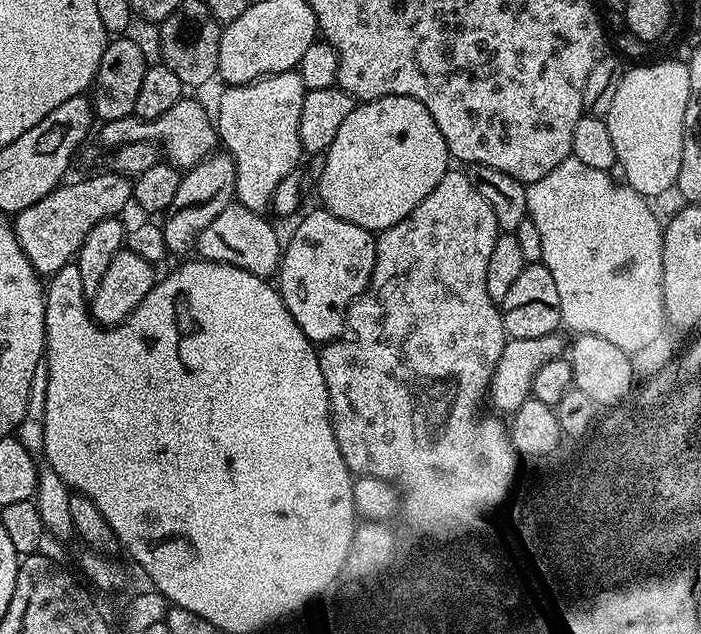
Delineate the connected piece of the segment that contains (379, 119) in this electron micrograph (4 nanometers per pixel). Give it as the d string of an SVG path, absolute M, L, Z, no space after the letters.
M383 96L377 100L365 100L357 103L350 118L346 118L346 122L342 122L338 134L334 134L334 142L328 147L325 170L318 183L319 203L327 208L330 214L334 214L346 222L354 222L354 226L362 226L367 232L379 234L390 226L402 222L402 218L406 218L406 214L410 214L410 210L414 210L414 206L418 206L418 202L422 202L422 198L426 198L426 194L430 194L430 190L434 190L434 186L438 186L438 182L442 182L442 178L449 171L450 157L446 142L442 138L442 130L438 130L438 122L434 122L434 118L430 118L430 110L426 110L426 106L422 106L422 102L409 96Z

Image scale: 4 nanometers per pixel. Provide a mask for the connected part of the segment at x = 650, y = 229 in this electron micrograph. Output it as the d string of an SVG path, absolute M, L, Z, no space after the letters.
M574 159L563 160L546 178L538 178L538 182L527 185L528 190L528 219L538 226L538 235L542 238L542 262L550 270L554 283L558 285L558 306L560 307L560 319L563 327L573 328L573 333L598 334L598 338L606 338L606 342L614 342L623 352L637 354L656 335L665 325L666 317L664 315L664 299L662 298L662 242L664 241L664 229L662 220L652 213L652 208L645 197L640 196L626 182L615 180L615 175L594 170L591 166L586 166L582 162Z

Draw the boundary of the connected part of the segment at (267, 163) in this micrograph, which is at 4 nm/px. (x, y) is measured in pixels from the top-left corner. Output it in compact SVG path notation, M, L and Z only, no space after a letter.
M293 70L264 76L249 84L234 84L223 90L216 112L214 108L214 123L219 143L236 164L235 199L250 210L267 213L278 182L302 164L298 122L302 122L304 83L299 71Z

